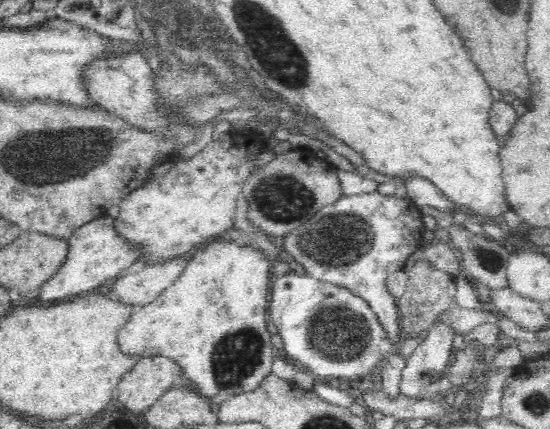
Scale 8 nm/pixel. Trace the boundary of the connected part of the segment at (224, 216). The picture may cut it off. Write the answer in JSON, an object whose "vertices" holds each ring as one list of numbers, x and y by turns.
{"vertices":[[232,129,229,138,212,140,193,157,177,160,157,180,145,182,141,188,134,190,119,202,120,213,114,222,117,232,143,249,145,256,141,260,145,260,148,264,163,263,181,255,190,254,203,242,225,236,227,230,234,228,235,202,237,197,242,195,244,182,255,170,255,162,259,154,268,150,267,138,259,131]]}

